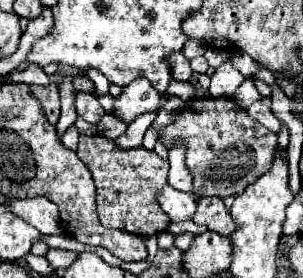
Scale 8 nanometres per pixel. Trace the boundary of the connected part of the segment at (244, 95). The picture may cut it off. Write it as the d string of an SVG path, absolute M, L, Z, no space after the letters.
M248 78L248 80L244 80L240 86L238 86L238 90L236 90L236 94L234 94L234 100L240 104L240 106L250 106L252 102L256 102L256 100L260 100L262 96L258 94L258 90L256 90L256 86L254 86L254 82Z

